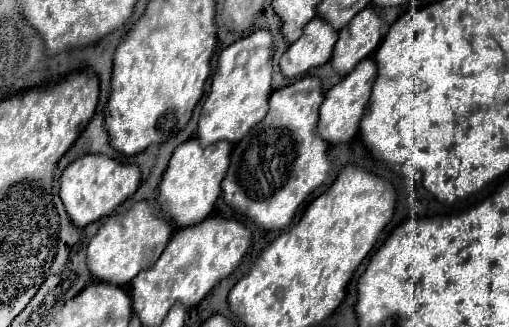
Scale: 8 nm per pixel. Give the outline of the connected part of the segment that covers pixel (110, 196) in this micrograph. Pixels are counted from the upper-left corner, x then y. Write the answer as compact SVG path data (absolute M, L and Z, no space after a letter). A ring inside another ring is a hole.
M86 154L74 160L60 176L60 200L74 226L84 228L102 216L108 216L118 204L130 198L140 184L140 168L136 164L122 164L102 154Z

